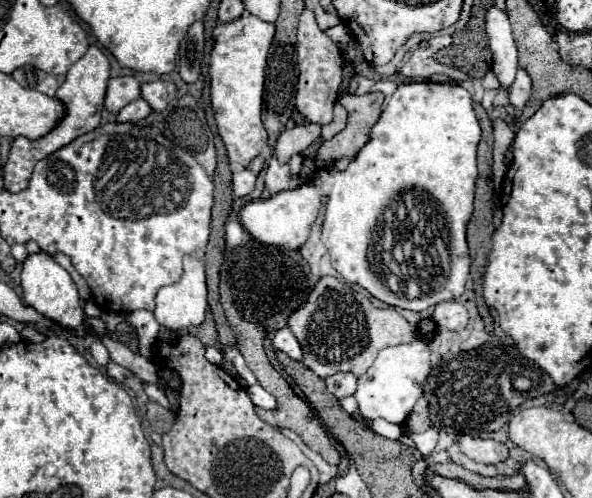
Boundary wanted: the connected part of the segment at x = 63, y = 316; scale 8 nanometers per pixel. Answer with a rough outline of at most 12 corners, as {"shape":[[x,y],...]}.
{"shape":[[46,251],[22,263],[22,297],[84,337],[78,289]]}

